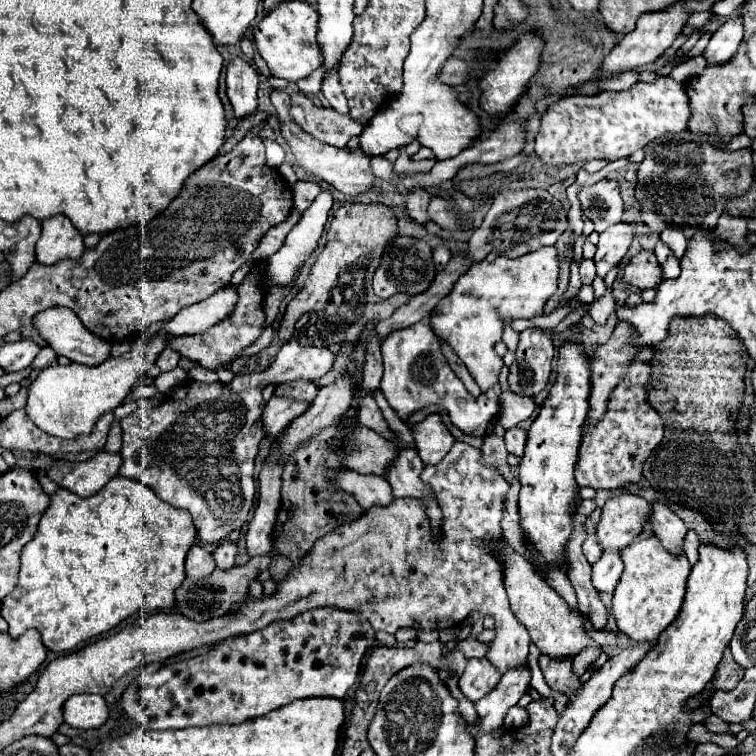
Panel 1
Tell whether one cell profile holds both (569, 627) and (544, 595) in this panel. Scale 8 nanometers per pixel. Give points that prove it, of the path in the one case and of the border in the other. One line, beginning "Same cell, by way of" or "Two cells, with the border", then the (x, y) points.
Same cell, by way of (542, 606)

